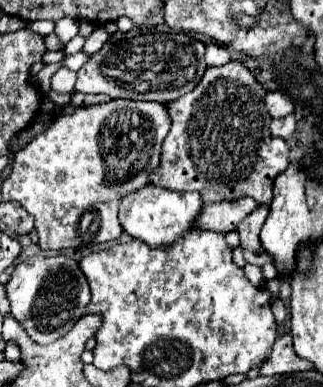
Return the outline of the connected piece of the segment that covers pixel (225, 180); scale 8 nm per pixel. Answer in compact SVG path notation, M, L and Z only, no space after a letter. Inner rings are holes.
M229 61L221 67L207 67L199 85L177 101L167 103L167 111L173 123L163 141L159 169L151 177L153 185L171 191L199 191L205 203L251 197L261 205L271 205L275 177L291 163L289 145L283 139L271 137L271 117L265 107L265 89L255 81L243 63Z

